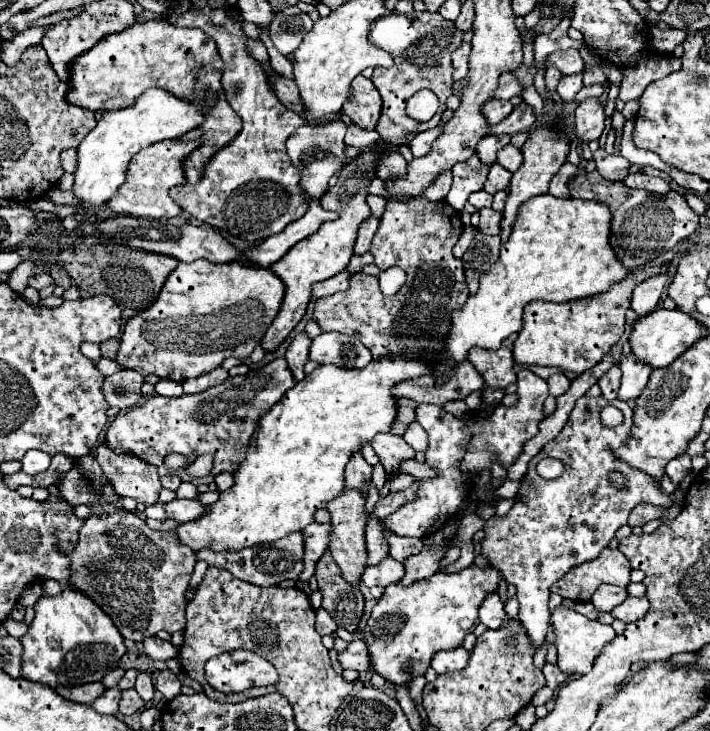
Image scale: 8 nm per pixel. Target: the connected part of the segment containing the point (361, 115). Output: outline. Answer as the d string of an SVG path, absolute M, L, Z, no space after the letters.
M358 75L352 81L350 97L342 107L342 113L346 113L352 119L352 123L360 125L362 129L376 127L382 115L382 97L370 79L366 79L364 75Z

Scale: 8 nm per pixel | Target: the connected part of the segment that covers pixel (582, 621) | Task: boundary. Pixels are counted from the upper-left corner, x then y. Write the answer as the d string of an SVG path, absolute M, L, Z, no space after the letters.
M562 605L552 611L550 623L556 629L556 649L558 649L558 667L562 673L570 675L582 675L590 669L594 659L602 653L604 645L610 643L610 639L616 635L610 625L602 625L600 621L592 621L574 609L564 609Z

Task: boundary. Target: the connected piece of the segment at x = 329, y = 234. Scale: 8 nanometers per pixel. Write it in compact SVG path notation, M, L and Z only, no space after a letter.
M380 139L376 145L372 145L368 149L362 149L356 155L356 159L346 163L342 167L342 171L338 173L338 183L334 187L330 187L324 193L324 197L320 199L322 209L338 213L338 219L324 221L318 227L316 233L306 237L306 241L300 241L298 245L294 245L294 249L290 249L290 253L282 261L278 261L278 265L270 267L284 281L286 295L284 295L284 303L280 307L278 317L272 321L270 329L266 331L266 335L262 339L262 347L266 351L276 349L288 337L288 333L296 327L296 323L302 319L302 315L306 313L306 307L310 303L312 283L328 279L328 277L344 271L346 265L350 263L350 259L354 255L354 243L356 243L356 237L358 237L358 229L370 217L370 207L366 203L368 185L370 185L372 179L376 179L376 169L378 169L378 163L380 163L382 155L388 153L388 151L396 151L396 149L398 147L394 147L392 143L386 143L386 141Z

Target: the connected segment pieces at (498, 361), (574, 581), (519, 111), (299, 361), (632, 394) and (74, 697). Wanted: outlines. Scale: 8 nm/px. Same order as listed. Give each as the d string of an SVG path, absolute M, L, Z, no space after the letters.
M510 335L500 349L480 349L472 347L468 353L468 359L474 363L474 367L480 371L488 387L494 389L506 389L510 383L516 381L514 373L514 359L512 359L512 343L516 335Z
M606 547L596 559L576 565L566 573L566 577L558 579L550 591L562 595L564 599L590 601L592 593L602 583L612 583L626 587L630 583L630 561L618 551Z
M522 101L518 107L514 107L514 111L512 111L506 119L502 119L502 121L496 123L496 125L490 125L486 133L488 133L488 135L490 135L490 133L508 133L508 135L528 133L528 131L532 129L534 121L536 121L536 117L534 117L534 113L532 113L532 107Z
M302 331L302 333L298 333L298 335L290 341L290 345L288 345L288 349L286 349L286 361L288 361L290 369L294 371L296 381L302 381L302 379L304 379L304 365L306 365L306 361L308 361L310 341L312 341L312 339L306 335L306 331Z
M624 355L620 359L620 369L622 369L622 385L618 391L618 399L622 401L638 399L652 373L650 365L642 365L642 361L638 361L632 355Z
M86 683L86 685L76 685L76 687L58 685L56 693L62 695L64 699L68 699L68 701L90 705L96 697L100 697L104 693L104 687L102 687L102 683Z

